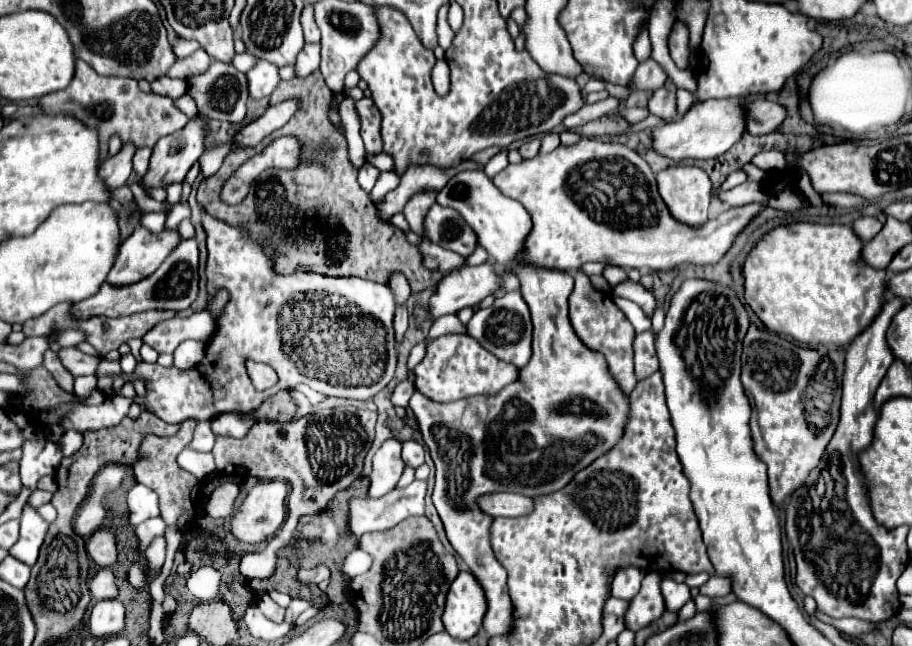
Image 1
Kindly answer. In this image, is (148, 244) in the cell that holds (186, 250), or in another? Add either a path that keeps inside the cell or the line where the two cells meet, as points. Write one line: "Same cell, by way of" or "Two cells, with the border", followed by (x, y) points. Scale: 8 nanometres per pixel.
Two cells, with the border (106, 282), (114, 286), (127, 286), (142, 281), (161, 266), (161, 263), (167, 259), (169, 253), (182, 239)

